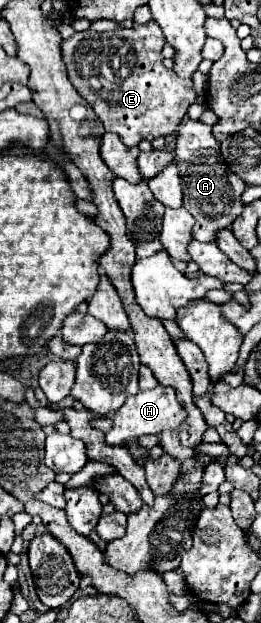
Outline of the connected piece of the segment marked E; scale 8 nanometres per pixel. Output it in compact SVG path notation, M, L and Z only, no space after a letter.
M108 19L94 21L88 31L76 33L62 41L62 59L68 69L70 83L92 105L106 133L120 135L128 147L142 139L166 137L178 131L188 107L196 101L190 79L180 79L162 65L162 47L166 39L154 21L130 29Z

